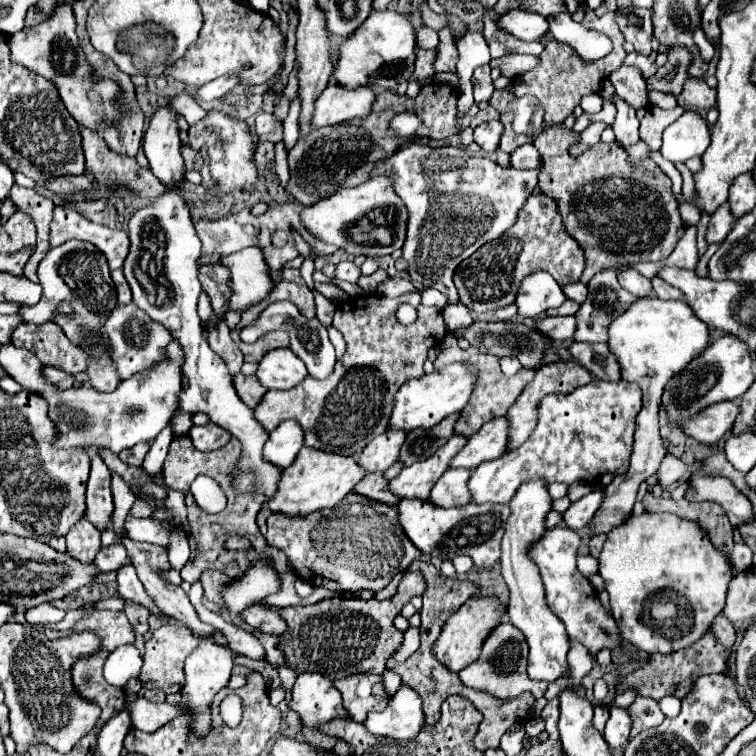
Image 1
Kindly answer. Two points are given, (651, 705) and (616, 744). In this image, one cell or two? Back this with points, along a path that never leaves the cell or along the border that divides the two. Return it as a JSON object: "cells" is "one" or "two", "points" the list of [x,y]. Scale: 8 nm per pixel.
{"cells":"two","points":[[627,708],[628,714],[632,717],[632,727],[629,738]]}

